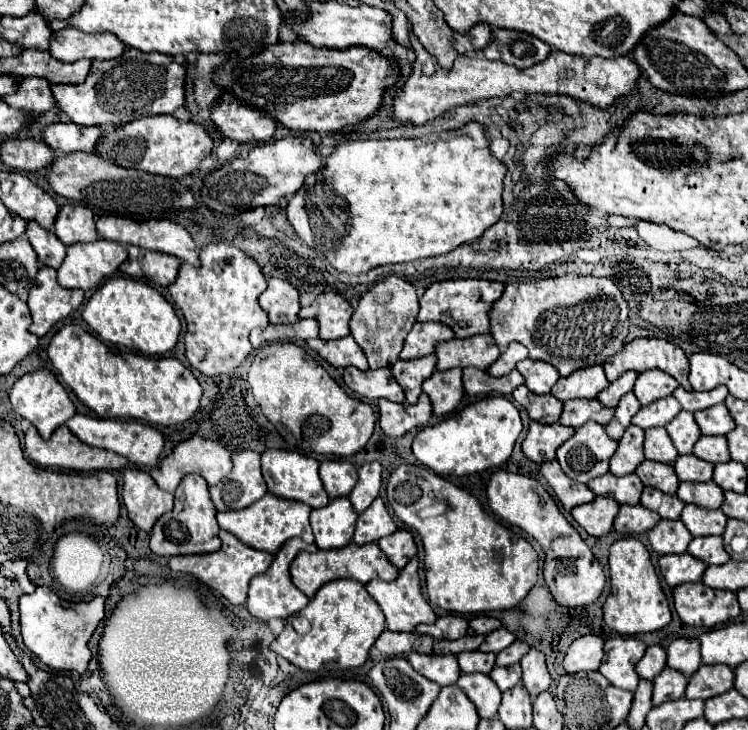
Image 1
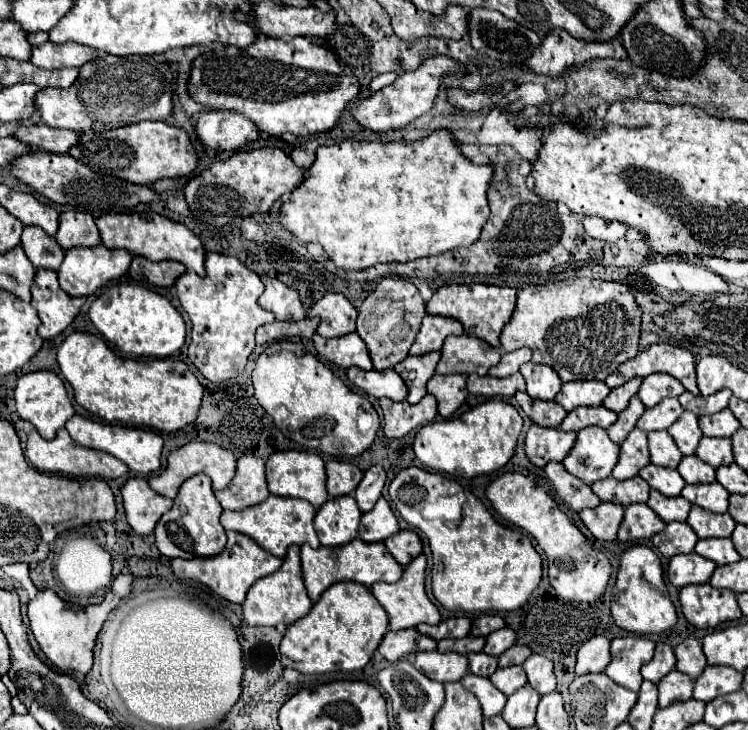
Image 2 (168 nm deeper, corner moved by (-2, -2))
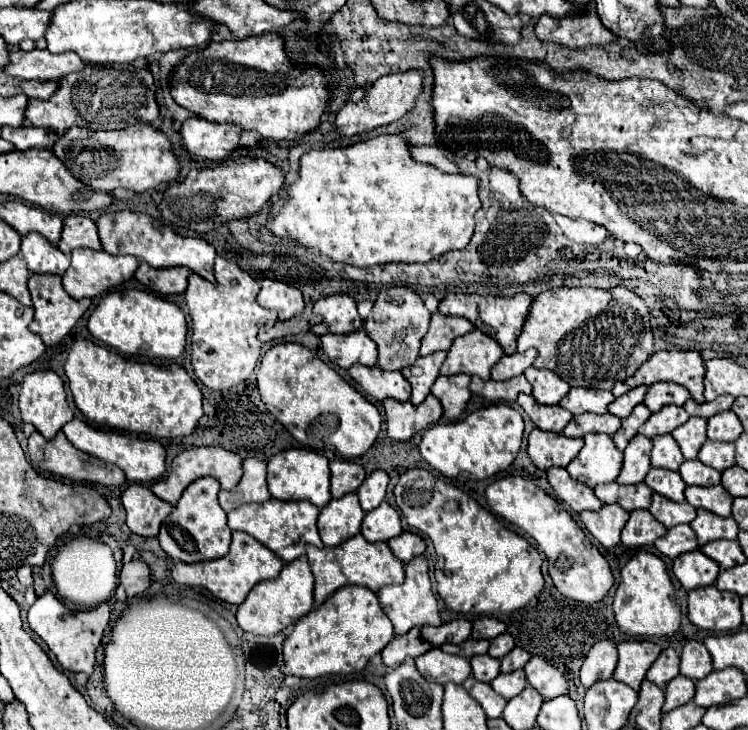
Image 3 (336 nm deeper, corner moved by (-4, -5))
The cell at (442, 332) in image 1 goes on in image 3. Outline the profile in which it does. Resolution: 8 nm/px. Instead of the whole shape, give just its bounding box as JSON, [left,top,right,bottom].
[420,312,474,356]

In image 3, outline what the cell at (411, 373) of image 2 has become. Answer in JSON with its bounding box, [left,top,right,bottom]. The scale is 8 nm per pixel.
[402,352,446,406]

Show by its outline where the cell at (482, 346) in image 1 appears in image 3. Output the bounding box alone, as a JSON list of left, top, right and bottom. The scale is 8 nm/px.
[440,330,504,380]

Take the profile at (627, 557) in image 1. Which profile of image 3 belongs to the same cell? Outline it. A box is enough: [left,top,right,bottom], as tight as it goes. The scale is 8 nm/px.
[614,552,680,636]

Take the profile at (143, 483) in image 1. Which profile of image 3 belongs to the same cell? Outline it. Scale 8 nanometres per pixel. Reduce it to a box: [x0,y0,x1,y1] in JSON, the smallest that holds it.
[122,484,174,536]

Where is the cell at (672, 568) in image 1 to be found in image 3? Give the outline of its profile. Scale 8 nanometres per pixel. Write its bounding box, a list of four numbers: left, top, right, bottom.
[672,550,720,590]

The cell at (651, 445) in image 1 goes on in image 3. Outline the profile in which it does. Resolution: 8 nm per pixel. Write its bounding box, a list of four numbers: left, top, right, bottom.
[652,434,684,470]

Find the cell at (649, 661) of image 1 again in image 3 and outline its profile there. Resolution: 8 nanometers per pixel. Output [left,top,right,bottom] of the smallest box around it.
[646,648,678,688]

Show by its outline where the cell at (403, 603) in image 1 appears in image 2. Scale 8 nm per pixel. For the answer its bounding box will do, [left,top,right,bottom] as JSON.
[372,555,440,631]

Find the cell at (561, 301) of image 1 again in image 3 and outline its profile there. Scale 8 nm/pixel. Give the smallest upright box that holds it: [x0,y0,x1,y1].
[518,288,654,390]

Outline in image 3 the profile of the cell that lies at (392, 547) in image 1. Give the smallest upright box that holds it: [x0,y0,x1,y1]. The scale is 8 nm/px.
[388,532,426,562]

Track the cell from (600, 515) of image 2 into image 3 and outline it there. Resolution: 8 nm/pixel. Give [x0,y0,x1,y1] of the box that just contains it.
[580,504,628,548]

